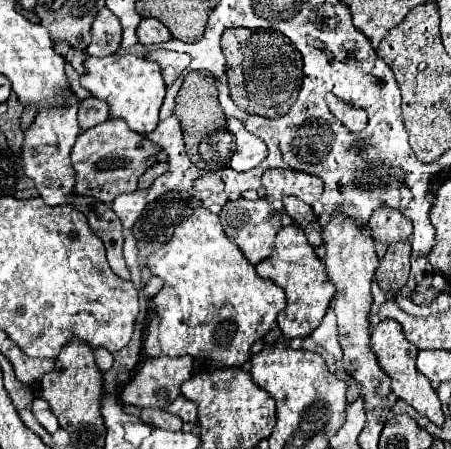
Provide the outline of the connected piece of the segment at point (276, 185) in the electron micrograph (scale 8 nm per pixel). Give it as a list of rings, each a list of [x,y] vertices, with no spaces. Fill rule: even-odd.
[[[266,170],[262,186],[266,188],[268,202],[282,200],[284,196],[296,196],[306,204],[314,204],[324,190],[320,178],[294,170]]]

